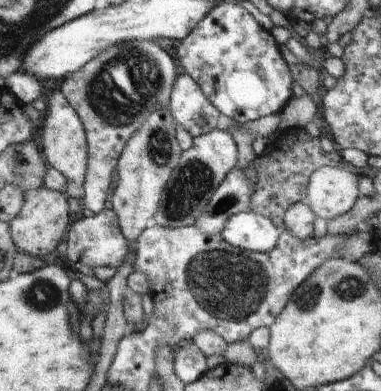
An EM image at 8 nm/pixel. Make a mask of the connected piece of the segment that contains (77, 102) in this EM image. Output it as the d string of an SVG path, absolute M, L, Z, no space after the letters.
M136 40L120 42L102 51L92 58L82 69L68 74L63 84L58 85L67 99L72 99L72 107L80 111L80 119L84 119L84 127L88 127L87 147L88 157L88 191L83 193L84 205L90 213L100 213L104 208L104 201L111 193L112 171L118 167L122 151L126 149L128 141L143 126L150 112L169 109L172 90L176 81L176 65L172 57L160 49L154 40Z

